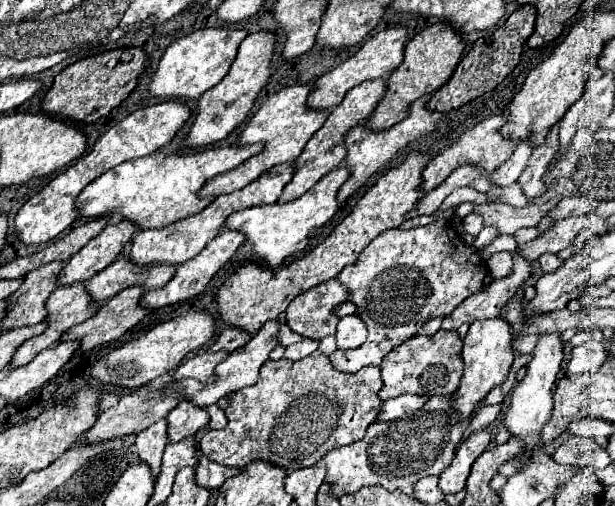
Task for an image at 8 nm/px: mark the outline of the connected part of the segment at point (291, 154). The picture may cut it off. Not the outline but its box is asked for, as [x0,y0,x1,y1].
[202,84,330,196]

